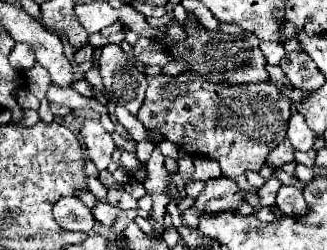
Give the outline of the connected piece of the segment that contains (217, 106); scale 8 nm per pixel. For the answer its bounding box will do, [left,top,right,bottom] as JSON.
[137,72,291,210]

